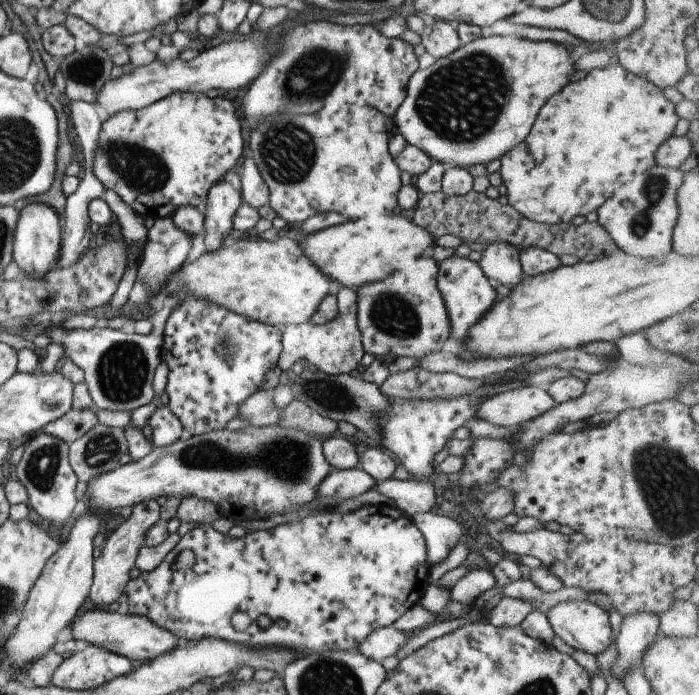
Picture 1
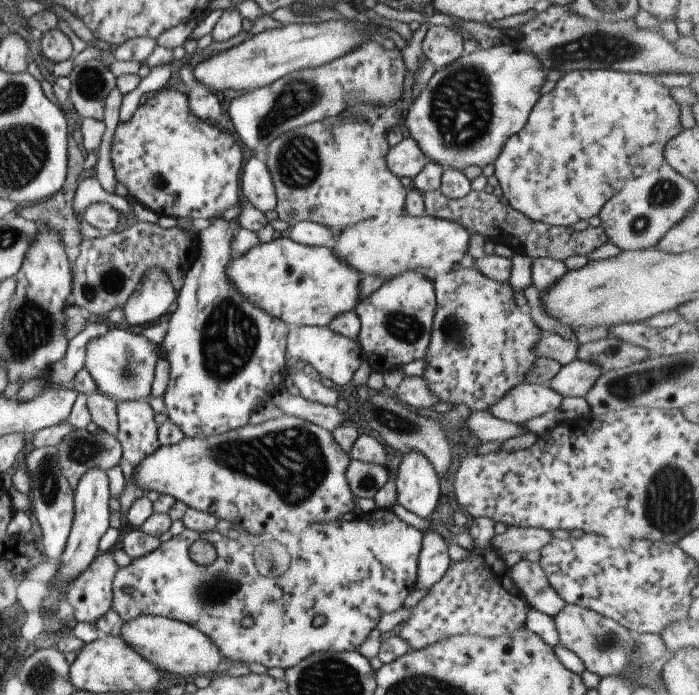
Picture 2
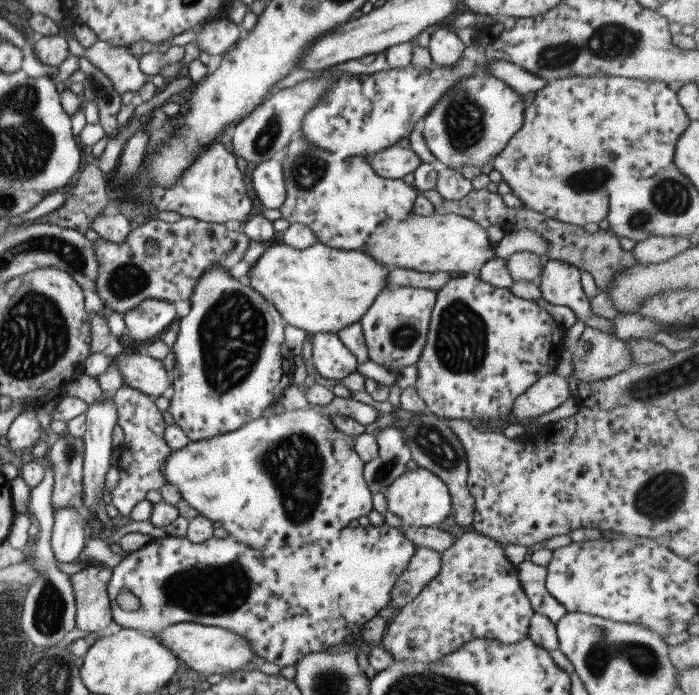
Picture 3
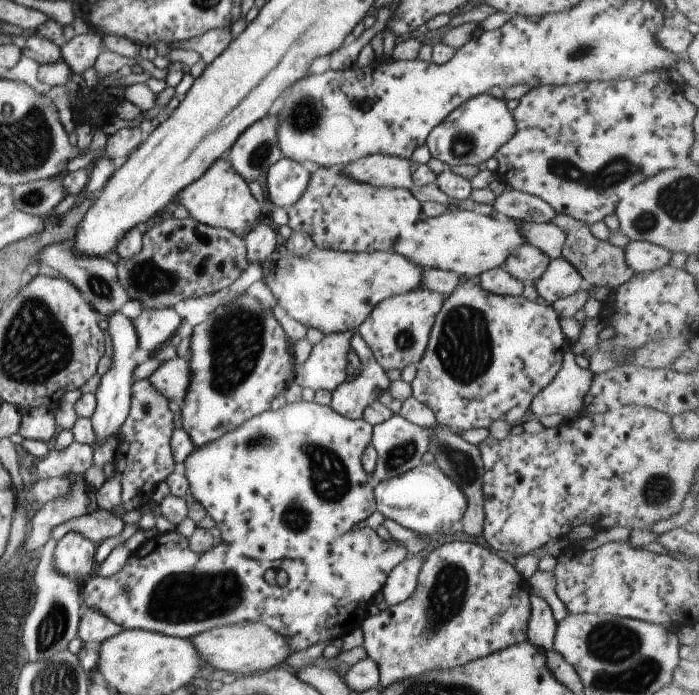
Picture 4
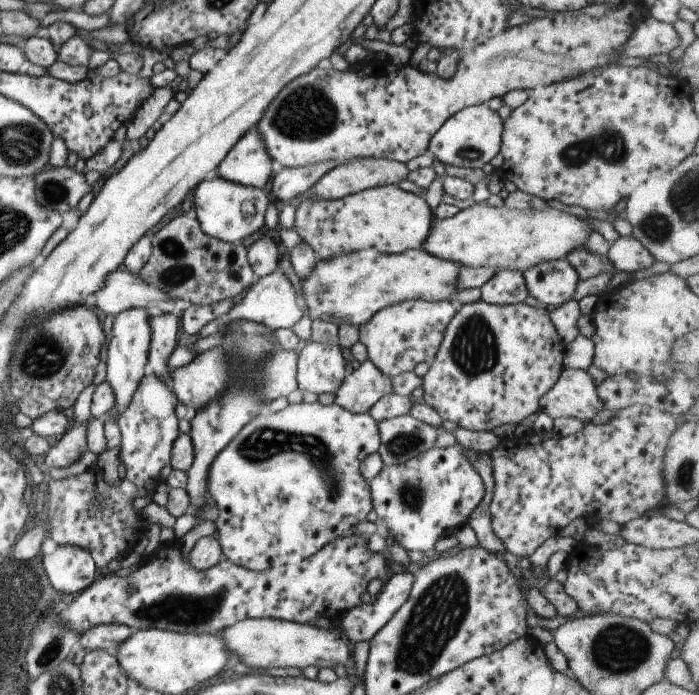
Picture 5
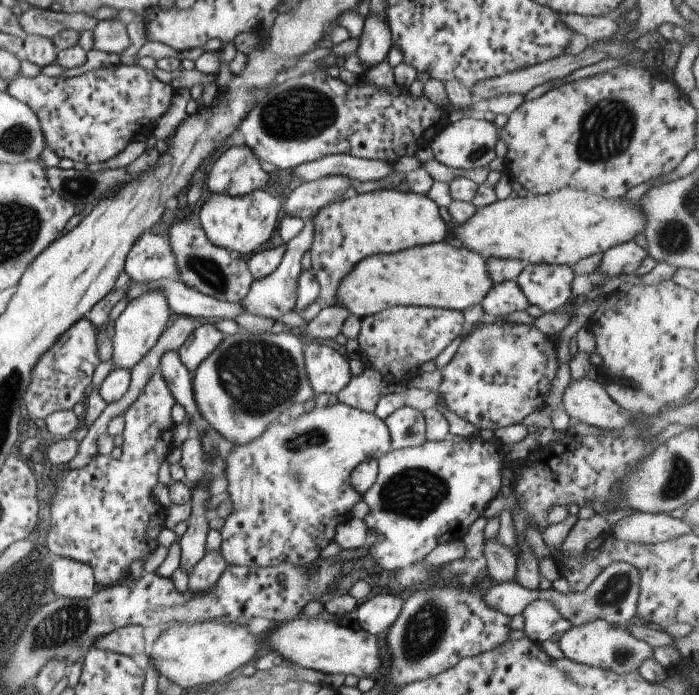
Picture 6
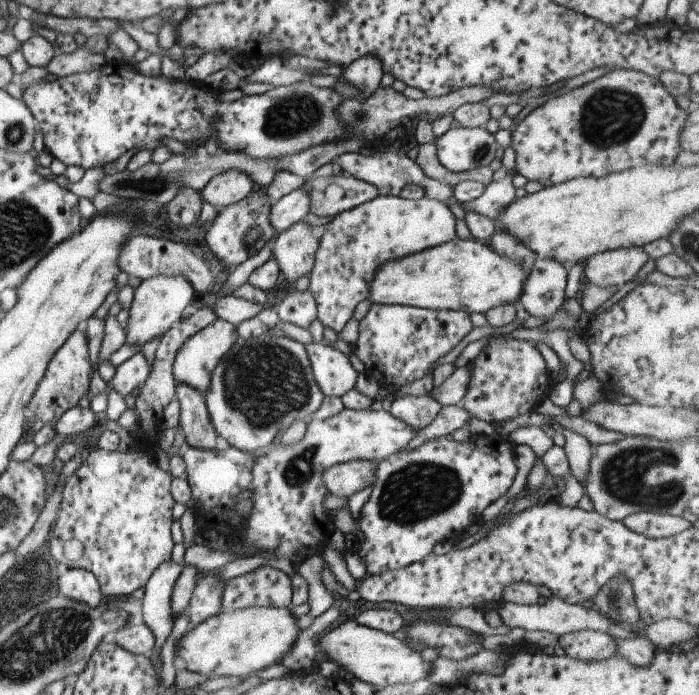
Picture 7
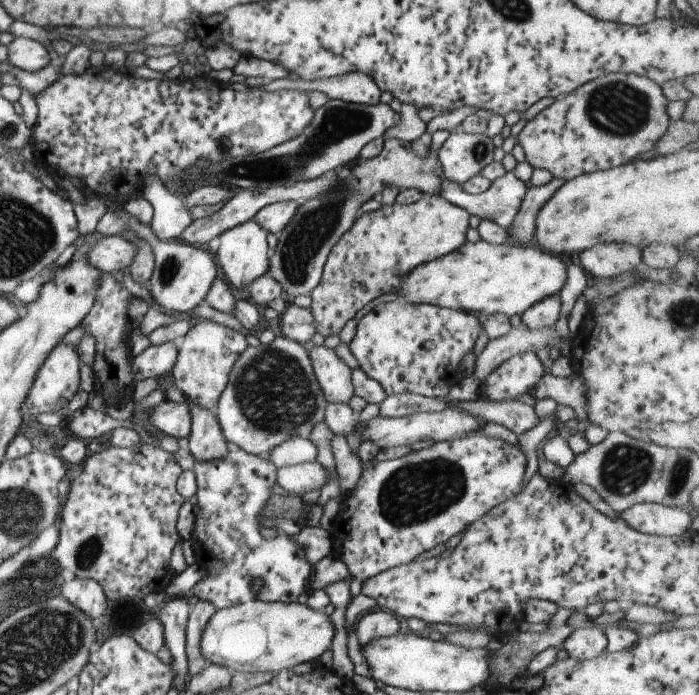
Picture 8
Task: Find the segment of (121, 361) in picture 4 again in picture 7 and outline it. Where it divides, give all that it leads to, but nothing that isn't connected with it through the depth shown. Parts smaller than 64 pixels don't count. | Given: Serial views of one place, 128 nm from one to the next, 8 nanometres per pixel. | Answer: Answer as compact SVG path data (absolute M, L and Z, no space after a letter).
M157 275L142 280L134 288L130 302L129 314L124 326L125 344L135 344L142 347L148 340L161 338L166 330L181 320L181 312L188 304L195 300L195 292L192 286L182 276Z

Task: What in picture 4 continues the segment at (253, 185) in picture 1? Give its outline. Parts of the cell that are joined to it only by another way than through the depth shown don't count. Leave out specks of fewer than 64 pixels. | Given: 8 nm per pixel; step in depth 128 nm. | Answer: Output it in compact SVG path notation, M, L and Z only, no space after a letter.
M281 156L269 168L265 175L265 192L275 206L286 209L293 204L308 181L309 169L306 164Z

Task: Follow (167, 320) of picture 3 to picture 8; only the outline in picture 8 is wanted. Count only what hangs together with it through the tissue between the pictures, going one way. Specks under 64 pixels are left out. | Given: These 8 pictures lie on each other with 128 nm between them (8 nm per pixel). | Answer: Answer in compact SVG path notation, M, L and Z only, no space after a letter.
M186 400L190 416L190 431L186 437L188 451L195 461L212 461L227 454L221 429L214 410L201 408Z

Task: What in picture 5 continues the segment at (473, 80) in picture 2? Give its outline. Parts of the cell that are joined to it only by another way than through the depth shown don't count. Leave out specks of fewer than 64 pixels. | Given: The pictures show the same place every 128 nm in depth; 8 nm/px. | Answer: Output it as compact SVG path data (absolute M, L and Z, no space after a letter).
M487 106L465 107L450 116L437 129L437 132L430 138L427 153L445 166L479 169L483 163L488 162L498 153L502 122L497 113Z

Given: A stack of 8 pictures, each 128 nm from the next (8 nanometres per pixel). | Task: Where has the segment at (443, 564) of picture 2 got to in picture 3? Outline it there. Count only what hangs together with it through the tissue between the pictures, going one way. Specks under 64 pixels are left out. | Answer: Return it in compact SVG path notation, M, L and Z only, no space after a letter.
M417 549L408 560L407 566L397 577L390 595L392 602L389 606L401 608L431 580L438 575L440 569L440 552L432 549Z

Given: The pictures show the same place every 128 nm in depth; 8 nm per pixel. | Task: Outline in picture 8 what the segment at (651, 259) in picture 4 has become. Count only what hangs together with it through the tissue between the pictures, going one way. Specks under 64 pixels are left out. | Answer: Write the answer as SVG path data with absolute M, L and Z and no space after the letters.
M601 243L578 255L582 270L597 280L611 279L642 265L641 248L627 243Z

